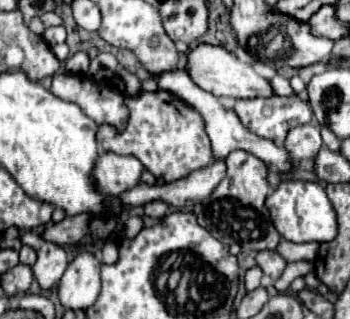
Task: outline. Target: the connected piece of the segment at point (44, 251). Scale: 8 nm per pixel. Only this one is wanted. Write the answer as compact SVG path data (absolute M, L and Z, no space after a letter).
M24 232L20 236L22 244L32 246L38 252L38 260L32 266L34 270L34 278L38 280L42 290L50 290L54 286L58 286L66 266L68 266L68 258L62 246L54 244L54 242L46 242L40 238L40 234L36 232Z

